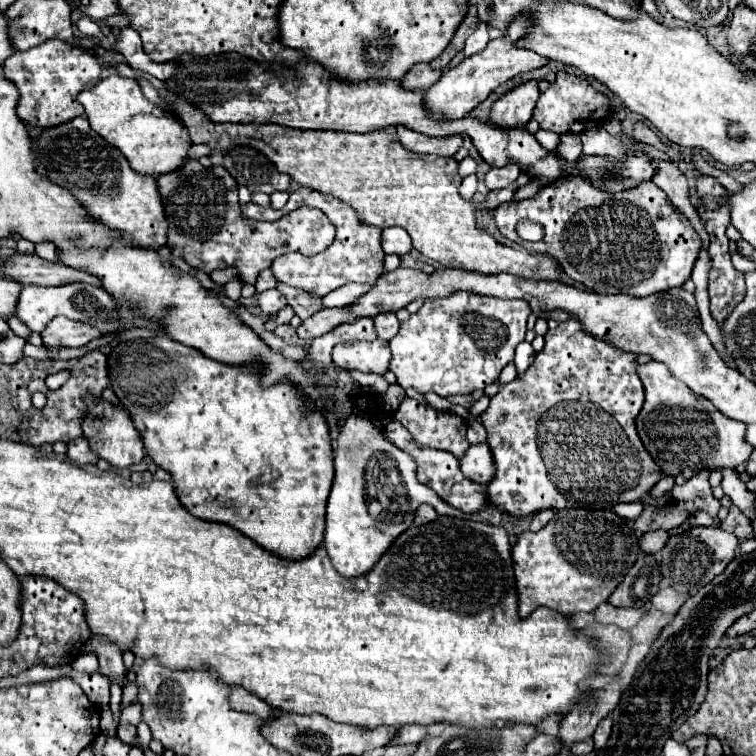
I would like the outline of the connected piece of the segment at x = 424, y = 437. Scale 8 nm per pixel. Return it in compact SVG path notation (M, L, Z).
M404 398L400 408L394 412L394 418L420 446L446 450L456 458L462 458L470 446L466 440L468 422L464 418L426 408L424 402L414 398Z

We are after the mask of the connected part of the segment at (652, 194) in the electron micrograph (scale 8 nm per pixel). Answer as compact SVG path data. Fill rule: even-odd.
M560 178L550 186L538 190L538 194L530 200L502 204L494 212L496 226L500 234L528 252L542 252L556 258L560 268L568 278L580 282L588 290L600 294L630 294L630 296L650 296L656 292L664 292L676 286L682 286L694 268L698 252L702 248L702 240L688 222L688 218L670 202L670 198L652 182L642 182L634 190L624 190L618 194L608 194L594 188L588 180ZM520 220L534 220L544 226L544 238L540 242L524 242L516 234L516 224Z

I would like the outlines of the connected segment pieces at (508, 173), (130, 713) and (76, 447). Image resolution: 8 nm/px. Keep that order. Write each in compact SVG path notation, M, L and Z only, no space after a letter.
M512 164L504 168L490 168L484 178L484 184L488 190L500 190L510 186L518 176L520 176L520 170L518 166L512 166Z
M132 702L132 704L128 704L128 706L122 710L120 724L126 724L126 722L138 724L140 720L142 720L142 706L140 706L138 702Z
M76 438L68 444L68 458L76 464L96 464L98 456L90 450L86 438Z

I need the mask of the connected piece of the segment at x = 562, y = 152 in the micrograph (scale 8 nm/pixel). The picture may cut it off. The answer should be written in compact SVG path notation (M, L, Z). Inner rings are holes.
M564 134L560 136L560 144L556 146L556 154L568 162L574 162L582 156L582 144L578 134Z

